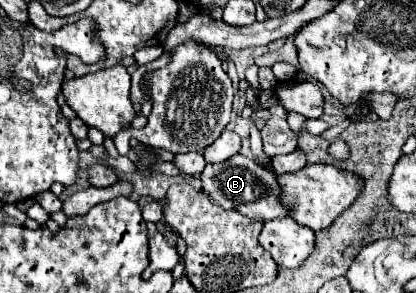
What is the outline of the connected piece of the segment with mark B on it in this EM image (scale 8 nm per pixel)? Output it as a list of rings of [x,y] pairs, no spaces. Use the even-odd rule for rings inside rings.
[[[235,154],[231,160],[223,164],[207,164],[201,174],[201,182],[203,190],[227,210],[237,210],[259,222],[269,222],[273,218],[289,216],[289,208],[279,202],[281,186],[277,178],[273,176],[273,172],[267,172],[267,168],[263,168],[255,158]]]

